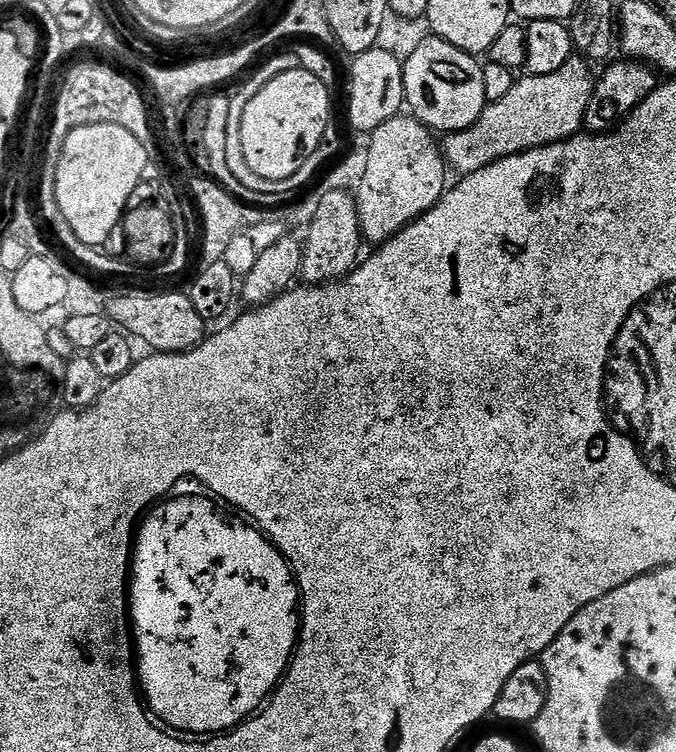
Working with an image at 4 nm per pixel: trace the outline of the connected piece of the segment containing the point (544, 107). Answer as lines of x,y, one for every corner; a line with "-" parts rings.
573,58
566,62
566,66
562,66
562,70
554,70
554,74
546,74
545,76
525,75
523,78
517,79
515,86
510,90
510,94
506,94
506,98
502,98
498,102
488,104
471,128
451,133
445,139
448,141
443,141
442,151
451,171
453,173
460,172
456,174
477,172
507,156
513,156
531,148
541,148
559,140
568,140
577,135
583,129
586,106
592,100
594,76
588,73
588,68
590,68
588,60

